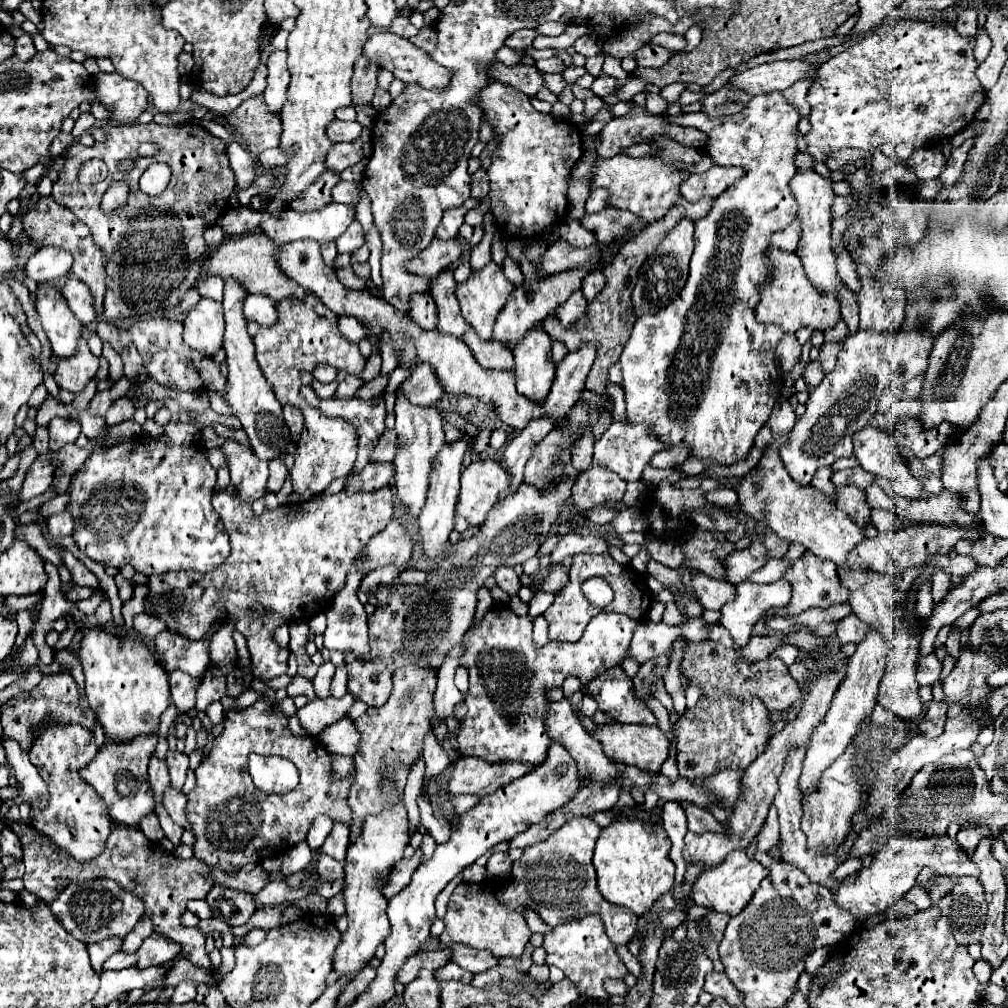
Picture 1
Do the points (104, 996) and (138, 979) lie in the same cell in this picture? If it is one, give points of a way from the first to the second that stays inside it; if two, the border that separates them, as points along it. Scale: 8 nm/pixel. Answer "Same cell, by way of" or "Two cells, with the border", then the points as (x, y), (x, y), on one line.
Same cell, by way of (118, 982)

